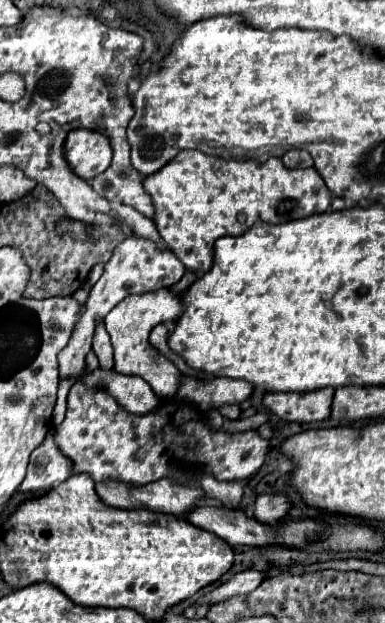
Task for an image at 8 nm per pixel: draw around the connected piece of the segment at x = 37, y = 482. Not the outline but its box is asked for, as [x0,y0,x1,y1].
[20,433,72,493]

